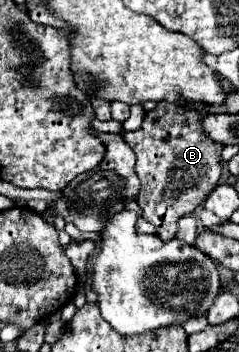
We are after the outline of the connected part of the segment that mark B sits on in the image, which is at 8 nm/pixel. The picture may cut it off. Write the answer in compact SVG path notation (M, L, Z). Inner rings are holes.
M163 101L153 111L149 111L145 115L143 125L137 131L123 135L125 143L137 155L135 171L141 179L141 193L137 197L137 203L143 211L143 217L149 223L155 225L157 235L163 241L171 241L171 239L177 237L177 221L183 215L193 213L201 205L201 197L207 197L217 187L217 181L221 177L221 149L223 149L223 145L217 145L215 141L209 141L205 137L205 133L201 133L201 127L197 125L197 121L201 121L203 115L205 113L183 109L183 103Z

